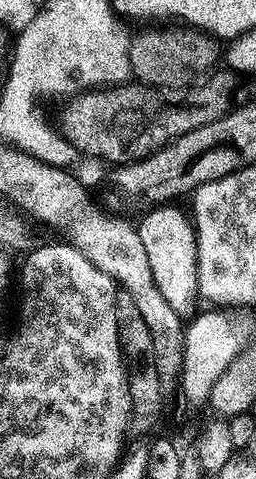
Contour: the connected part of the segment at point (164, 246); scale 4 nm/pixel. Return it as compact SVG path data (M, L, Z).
M152 206L138 220L142 247L150 261L150 274L154 274L154 286L158 286L162 298L181 318L197 315L200 290L198 288L198 258L196 257L196 229L189 213L176 206Z

